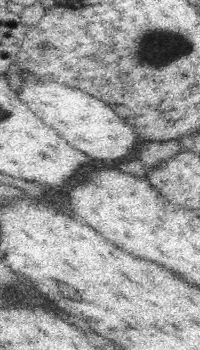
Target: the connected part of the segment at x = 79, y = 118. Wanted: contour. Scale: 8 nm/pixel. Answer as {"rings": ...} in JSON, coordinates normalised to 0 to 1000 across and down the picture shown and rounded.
{"rings":[[[260,231],[115,234],[80,271],[245,366],[285,371],[335,411],[495,463],[605,451],[645,457],[660,451],[655,434],[705,406],[700,389],[665,377],[665,363],[625,354],[620,340],[595,337],[550,303],[410,257]]]}

